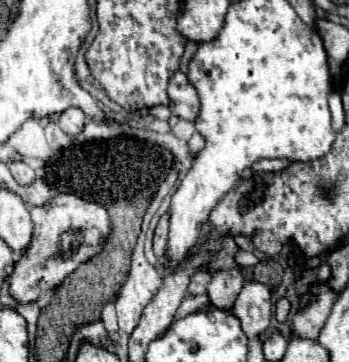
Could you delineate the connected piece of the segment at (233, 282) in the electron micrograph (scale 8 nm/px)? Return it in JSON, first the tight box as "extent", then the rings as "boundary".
{"extent":[208,269,244,313],"boundary":[[[238,269],[214,271],[210,287],[208,287],[208,297],[216,309],[222,309],[228,313],[238,297],[242,285],[244,285],[244,279]]]}

